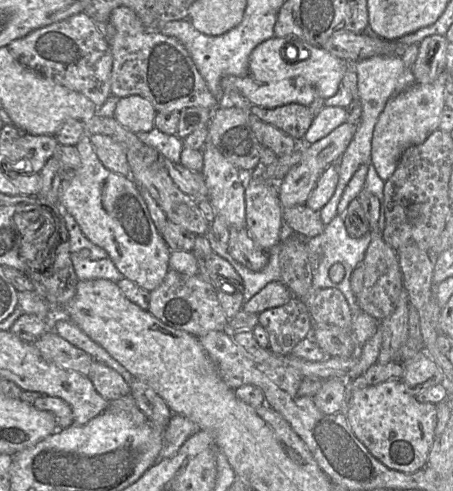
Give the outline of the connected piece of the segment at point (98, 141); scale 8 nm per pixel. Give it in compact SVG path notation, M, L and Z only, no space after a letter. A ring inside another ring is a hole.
M90 135L90 142L100 162L110 171L130 177L126 148L108 135Z

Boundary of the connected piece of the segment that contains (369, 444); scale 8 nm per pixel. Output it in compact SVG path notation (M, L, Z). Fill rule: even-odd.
M394 379L353 391L344 412L355 436L377 460L390 469L411 473L427 464L429 452L435 439L436 405L418 401L414 395L407 391L401 379Z

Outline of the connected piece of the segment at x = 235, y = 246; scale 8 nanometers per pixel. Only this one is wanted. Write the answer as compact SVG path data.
M231 228L228 240L231 257L252 271L261 271L268 264L268 255L252 240L246 228Z

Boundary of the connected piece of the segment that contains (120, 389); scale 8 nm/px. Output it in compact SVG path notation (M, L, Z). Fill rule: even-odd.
M93 360L87 377L96 392L107 401L130 395L130 387L121 375L101 362Z

